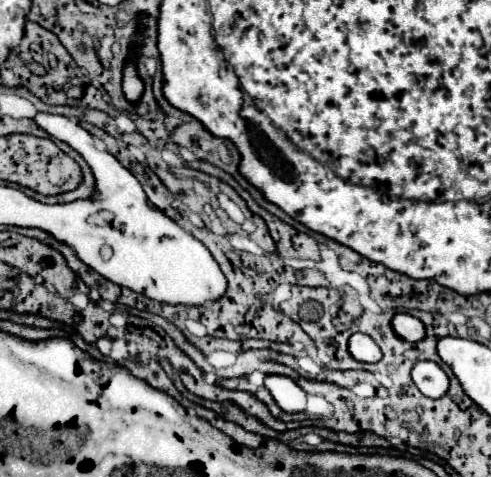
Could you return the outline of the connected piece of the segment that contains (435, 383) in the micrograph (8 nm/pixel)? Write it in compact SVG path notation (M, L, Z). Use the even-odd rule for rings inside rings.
M418 361L412 369L412 381L420 389L420 393L430 399L440 399L450 389L448 375L434 361Z

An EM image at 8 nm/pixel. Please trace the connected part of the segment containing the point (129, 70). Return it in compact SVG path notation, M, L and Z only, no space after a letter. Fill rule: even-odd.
M126 63L126 67L124 67L124 85L122 87L124 87L124 93L126 93L128 101L140 99L140 95L142 95L142 81L138 79L136 69L134 69L132 63Z

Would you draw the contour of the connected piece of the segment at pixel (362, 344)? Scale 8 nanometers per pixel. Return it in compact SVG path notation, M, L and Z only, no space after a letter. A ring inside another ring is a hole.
M354 333L354 335L350 337L350 341L348 341L348 353L352 355L352 359L362 361L362 363L378 363L380 357L382 357L380 347L378 347L376 341L374 341L370 335L366 335L366 333ZM356 345L358 345L358 359L356 359L354 353L352 353L352 349L356 351Z

